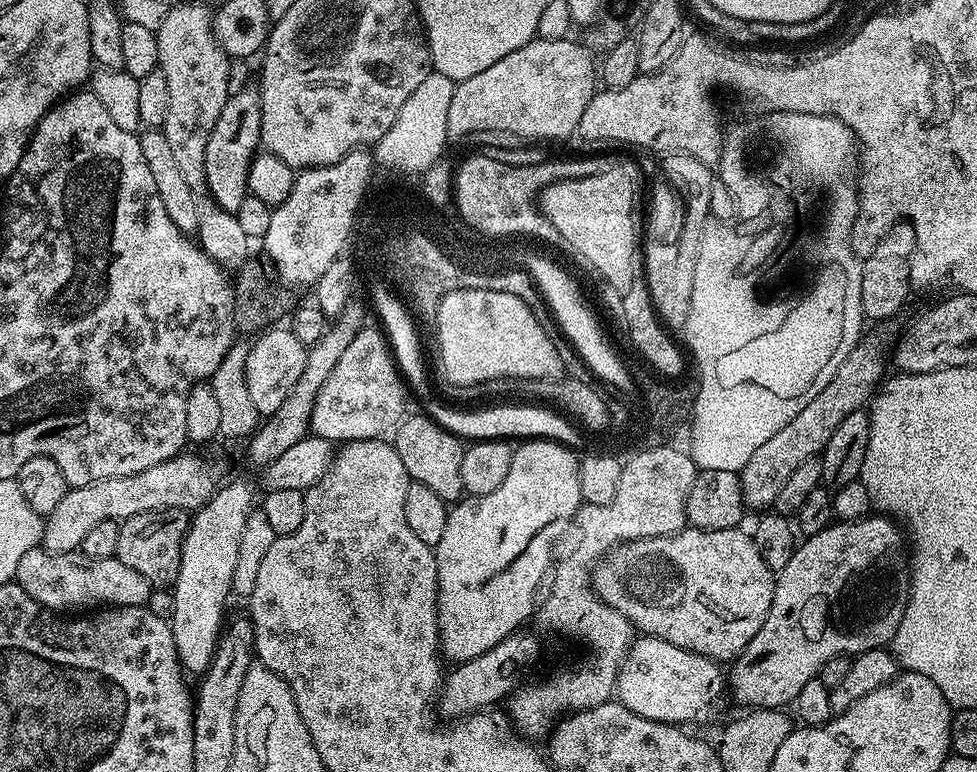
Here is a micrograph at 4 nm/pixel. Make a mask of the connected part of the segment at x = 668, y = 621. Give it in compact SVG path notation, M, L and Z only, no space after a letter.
M686 526L681 532L676 532L672 536L655 536L654 538L627 541L615 550L609 551L608 555L595 565L591 573L592 587L595 588L596 595L601 600L622 613L627 620L631 621L633 629L639 630L643 635L657 636L682 650L690 650L694 654L708 656L717 662L735 661L745 646L754 638L754 634L758 634L758 630L762 630L762 626L767 622L768 615L772 612L772 599L776 589L776 576L762 558L760 546L756 543L753 533L751 531L743 532L742 529L743 527L737 526L726 530L706 530Z

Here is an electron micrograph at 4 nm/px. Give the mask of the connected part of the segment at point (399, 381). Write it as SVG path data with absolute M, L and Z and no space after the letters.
M376 326L361 327L318 394L311 415L311 433L330 444L381 439L403 421L407 413L406 394L407 385L395 363L385 333Z

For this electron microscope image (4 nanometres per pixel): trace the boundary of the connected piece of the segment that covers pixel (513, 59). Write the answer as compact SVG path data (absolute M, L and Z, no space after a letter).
M539 38L530 41L526 46L506 54L506 58L498 58L494 66L482 70L482 74L474 74L474 78L466 78L457 83L454 90L454 98L450 98L450 118L448 119L448 135L453 141L460 140L463 136L472 136L475 132L513 132L524 140L564 140L575 128L579 129L584 123L584 115L588 109L588 103L598 91L598 64L592 61L592 56L580 44L575 44L572 38L562 40L541 40Z

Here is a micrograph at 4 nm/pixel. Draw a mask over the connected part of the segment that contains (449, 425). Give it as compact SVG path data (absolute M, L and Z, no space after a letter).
M436 402L433 408L430 409L432 419L446 431L453 432L455 436L461 438L469 436L467 438L469 441L491 440L495 436L500 438L524 436L520 438L547 438L573 450L579 449L579 434L567 424L569 421L559 411L553 410L551 407L538 406L542 408L535 408L534 405L536 404L532 402L500 402L495 405L497 408L484 408L488 406L480 406L476 408L480 408L477 412L466 410L462 416L444 416L444 409L446 409L447 405L444 402Z

